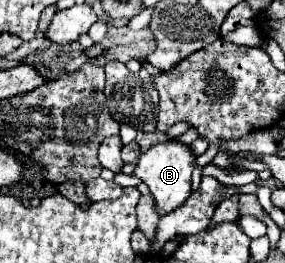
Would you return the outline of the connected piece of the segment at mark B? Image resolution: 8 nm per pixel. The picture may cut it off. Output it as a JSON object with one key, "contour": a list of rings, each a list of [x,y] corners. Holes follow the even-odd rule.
{"contour":[[[164,141],[164,145],[154,145],[150,151],[146,151],[134,169],[134,177],[144,181],[154,197],[156,213],[158,217],[168,215],[172,209],[178,209],[184,205],[190,193],[190,177],[194,171],[194,155],[190,155],[188,145],[180,145],[174,141]],[[176,153],[176,155],[174,155]]]}

